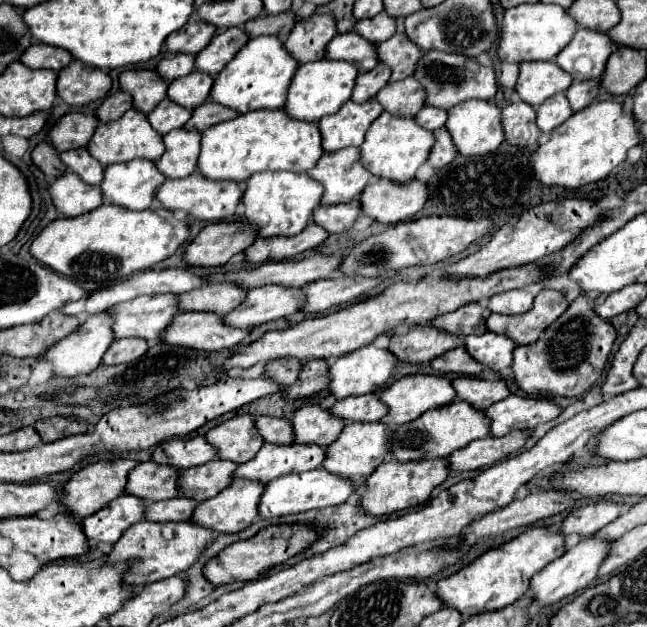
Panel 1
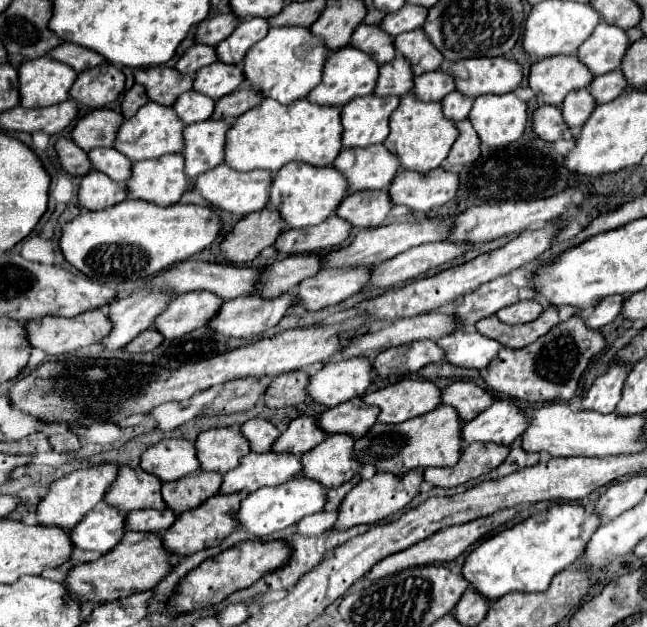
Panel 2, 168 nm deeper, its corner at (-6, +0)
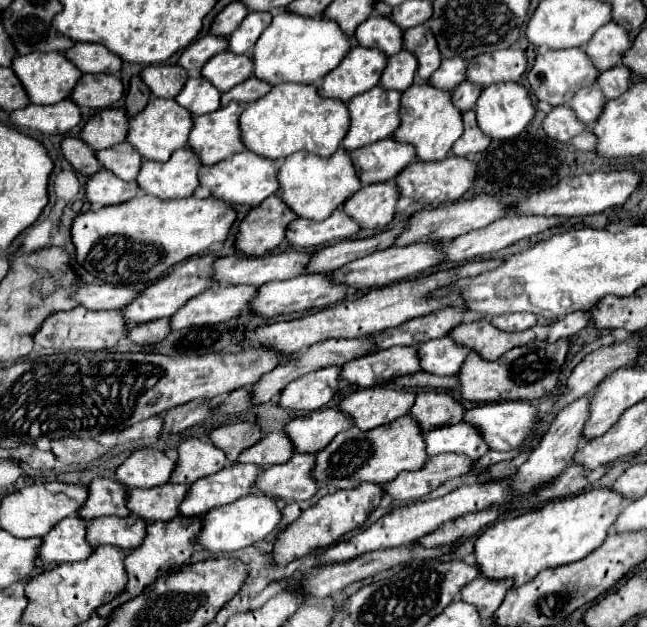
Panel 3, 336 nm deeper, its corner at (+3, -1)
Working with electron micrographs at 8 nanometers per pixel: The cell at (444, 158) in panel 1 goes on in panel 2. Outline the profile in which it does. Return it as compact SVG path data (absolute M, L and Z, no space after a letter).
M464 119L464 121L458 121L456 127L460 129L460 137L456 139L450 155L448 155L448 161L450 163L460 163L460 165L468 165L468 163L474 163L478 157L480 157L480 139L478 139L478 133L474 131L470 119Z

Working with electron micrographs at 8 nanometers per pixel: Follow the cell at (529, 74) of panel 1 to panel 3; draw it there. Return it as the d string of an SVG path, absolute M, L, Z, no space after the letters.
M569 48L569 50L547 50L541 52L535 62L533 68L527 72L527 80L531 86L531 92L535 94L537 100L545 100L552 107L563 105L565 102L565 94L573 94L579 88L591 86L595 82L595 78L599 76L597 68L593 64L589 64L591 60L587 58L587 54L581 48Z

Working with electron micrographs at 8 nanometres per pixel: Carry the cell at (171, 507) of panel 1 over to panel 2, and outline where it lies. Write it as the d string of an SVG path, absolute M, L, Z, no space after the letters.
M146 509L146 511L130 511L124 521L126 521L126 531L162 533L174 523L174 519L176 519L174 511Z

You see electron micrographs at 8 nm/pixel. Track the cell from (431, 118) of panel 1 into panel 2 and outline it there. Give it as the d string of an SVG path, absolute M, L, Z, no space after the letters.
M452 91L450 95L446 95L442 99L442 107L444 107L448 119L454 119L454 121L466 119L470 109L472 109L472 103L474 103L474 99L462 95L460 91Z

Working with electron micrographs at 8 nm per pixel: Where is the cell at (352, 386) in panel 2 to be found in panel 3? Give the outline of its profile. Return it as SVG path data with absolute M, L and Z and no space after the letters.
M337 366L321 368L285 386L279 404L287 410L303 410L303 412L321 410L339 392L339 380L341 368Z

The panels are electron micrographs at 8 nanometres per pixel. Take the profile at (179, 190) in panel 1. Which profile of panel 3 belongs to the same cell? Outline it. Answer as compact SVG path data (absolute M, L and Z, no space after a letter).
M239 152L227 160L217 162L215 166L199 172L199 184L211 190L211 196L225 204L243 204L243 206L259 206L267 196L275 194L279 188L277 182L277 162L253 156L253 152Z

